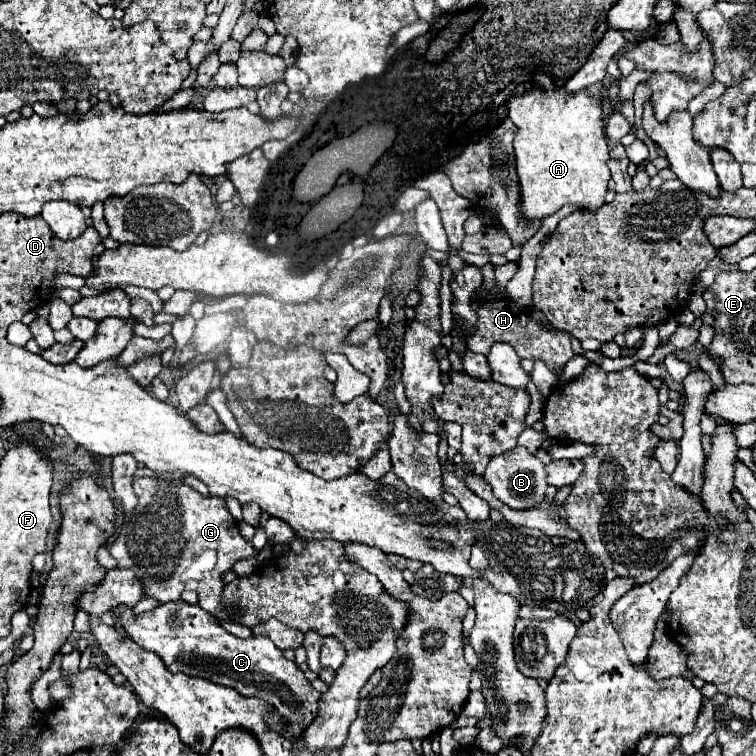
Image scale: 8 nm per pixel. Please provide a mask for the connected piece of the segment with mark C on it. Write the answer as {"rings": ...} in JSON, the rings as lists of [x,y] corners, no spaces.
{"rings":[[[183,600],[167,602],[141,614],[127,604],[115,606],[109,612],[115,614],[115,622],[125,628],[131,640],[145,650],[157,652],[173,674],[183,672],[187,676],[205,678],[233,688],[247,698],[263,698],[273,706],[273,710],[265,714],[265,722],[273,732],[295,738],[317,718],[321,694],[311,686],[297,662],[285,658],[285,654],[269,638],[237,638],[223,628],[219,618],[201,610],[201,606]]]}

